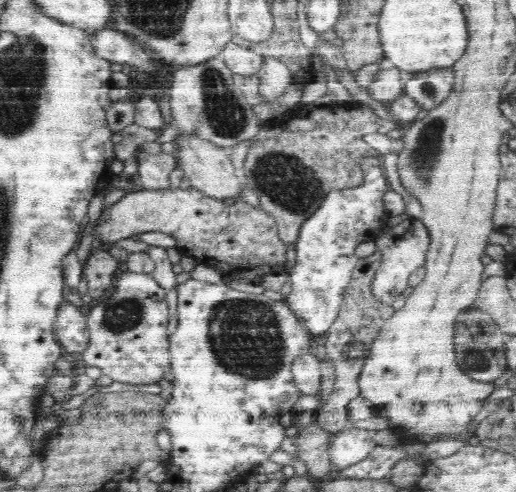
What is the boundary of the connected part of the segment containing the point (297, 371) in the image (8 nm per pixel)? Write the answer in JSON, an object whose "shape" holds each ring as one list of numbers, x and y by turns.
{"shape":[[314,350,302,352,292,363,292,380,302,394,319,394,322,379,320,363]]}

